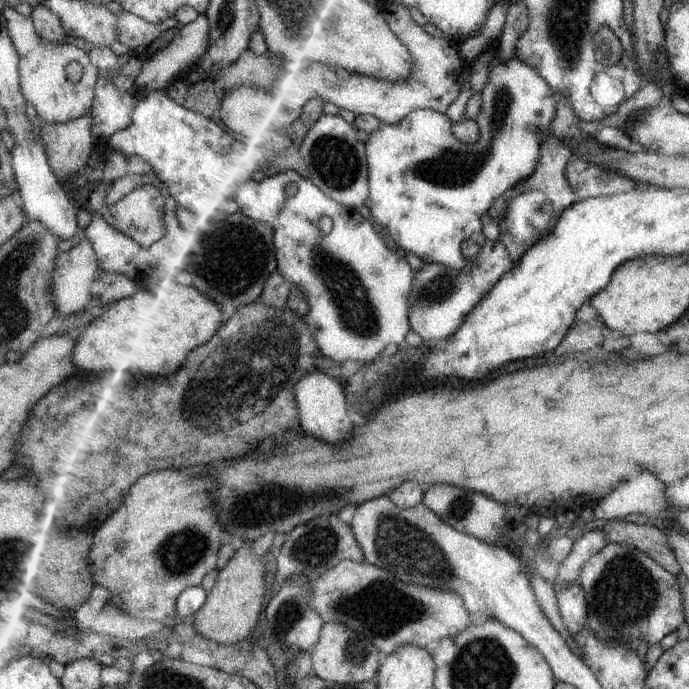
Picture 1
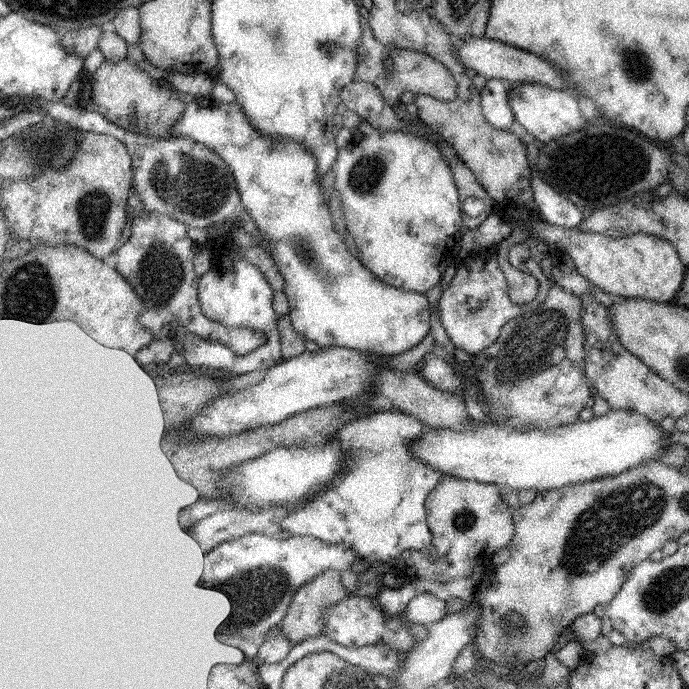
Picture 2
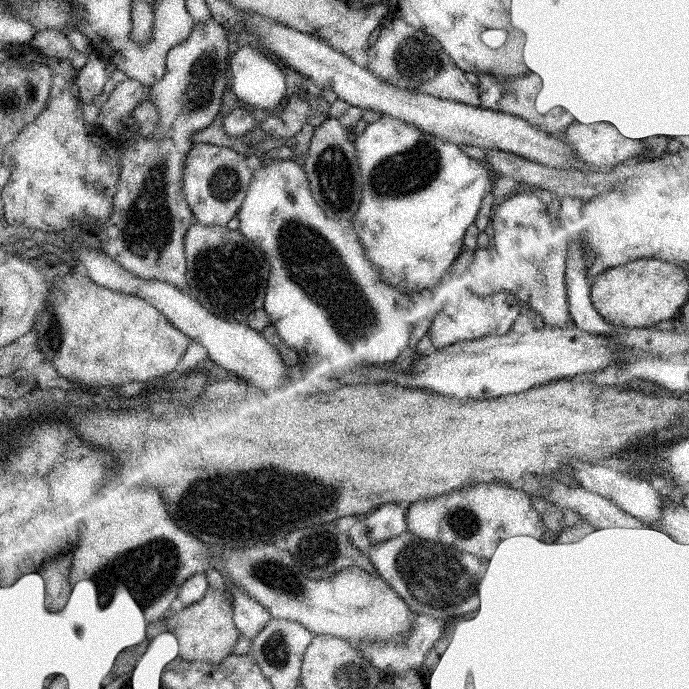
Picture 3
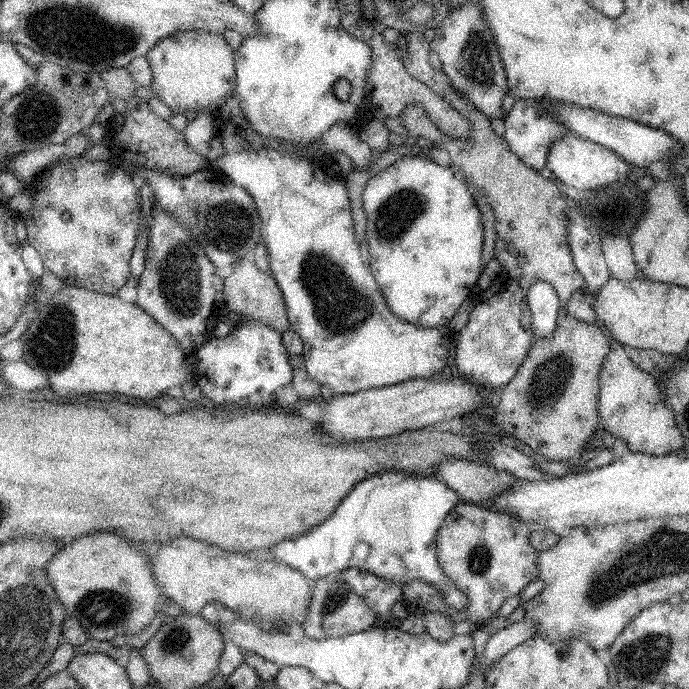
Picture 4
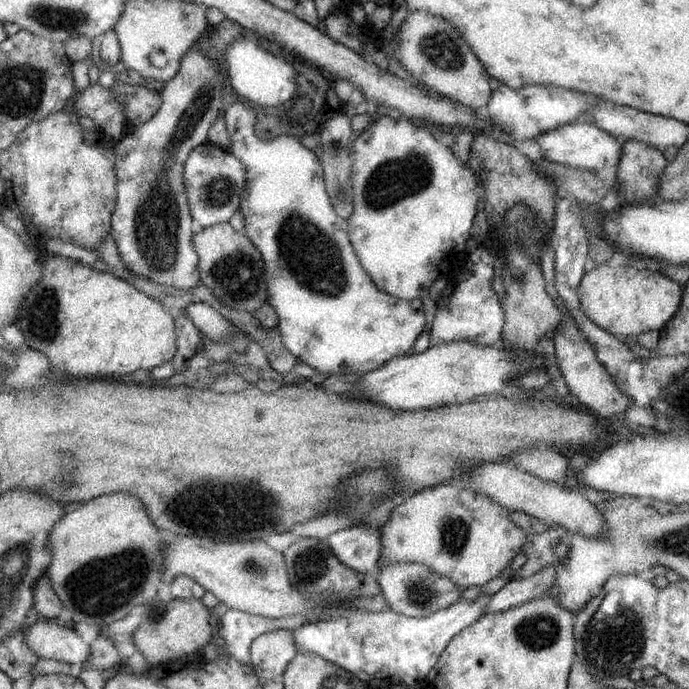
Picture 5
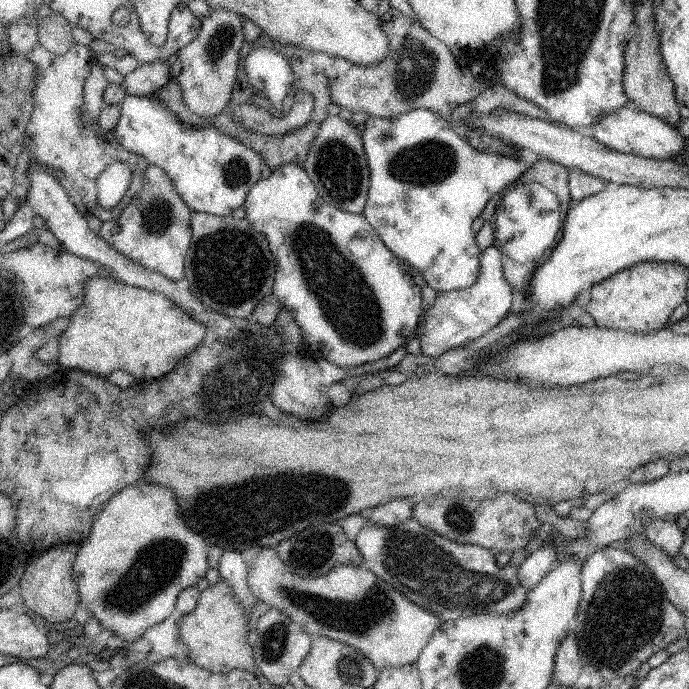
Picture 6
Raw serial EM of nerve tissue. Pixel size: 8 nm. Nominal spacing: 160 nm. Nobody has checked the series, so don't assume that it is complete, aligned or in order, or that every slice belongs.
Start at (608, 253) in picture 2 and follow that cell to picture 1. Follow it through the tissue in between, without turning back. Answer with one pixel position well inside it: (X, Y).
(648, 294)

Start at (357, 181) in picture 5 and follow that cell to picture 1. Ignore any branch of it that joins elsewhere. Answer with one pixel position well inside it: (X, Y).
(429, 204)

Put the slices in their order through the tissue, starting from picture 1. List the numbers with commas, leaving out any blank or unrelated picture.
1, 6, 3, 5, 4, 2

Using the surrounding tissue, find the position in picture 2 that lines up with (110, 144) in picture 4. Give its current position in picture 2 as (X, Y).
(91, 105)

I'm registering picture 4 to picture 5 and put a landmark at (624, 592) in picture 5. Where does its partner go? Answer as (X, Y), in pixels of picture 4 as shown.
(653, 610)

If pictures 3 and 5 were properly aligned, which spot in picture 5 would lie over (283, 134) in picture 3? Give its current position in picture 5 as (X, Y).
(294, 128)

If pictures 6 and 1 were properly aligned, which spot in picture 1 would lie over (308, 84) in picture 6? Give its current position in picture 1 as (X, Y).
(309, 79)

